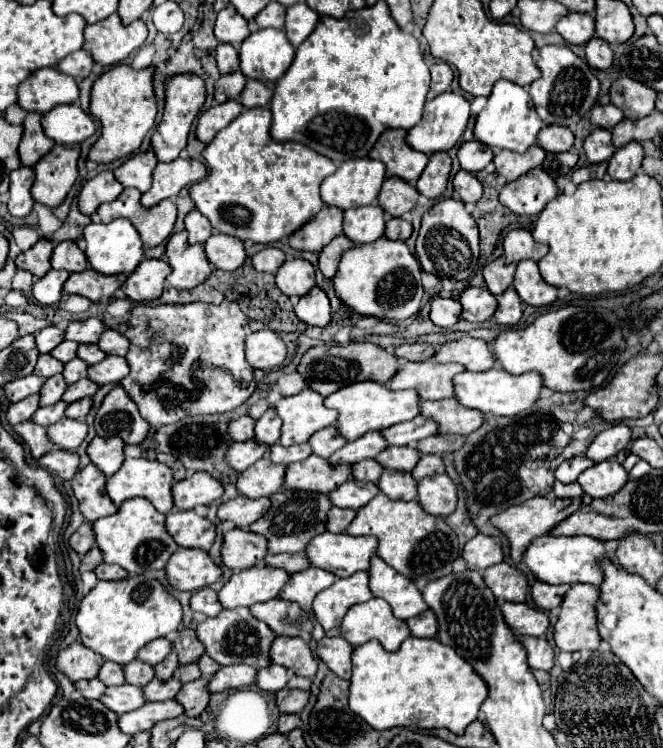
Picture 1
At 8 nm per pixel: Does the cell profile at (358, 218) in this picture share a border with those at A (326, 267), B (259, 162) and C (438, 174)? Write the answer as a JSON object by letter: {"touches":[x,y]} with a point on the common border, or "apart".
{"A":{"touches":[349,238]},"B":"apart","C":"apart"}

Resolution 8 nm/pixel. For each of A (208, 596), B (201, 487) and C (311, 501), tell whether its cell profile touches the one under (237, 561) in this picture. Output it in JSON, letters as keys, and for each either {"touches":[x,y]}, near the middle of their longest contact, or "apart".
{"A":"apart","B":"apart","C":{"touches":[262,535]}}

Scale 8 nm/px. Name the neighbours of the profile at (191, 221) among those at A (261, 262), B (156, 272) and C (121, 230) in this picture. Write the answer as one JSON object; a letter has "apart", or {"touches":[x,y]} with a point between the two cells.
{"A":"apart","B":"apart","C":"apart"}

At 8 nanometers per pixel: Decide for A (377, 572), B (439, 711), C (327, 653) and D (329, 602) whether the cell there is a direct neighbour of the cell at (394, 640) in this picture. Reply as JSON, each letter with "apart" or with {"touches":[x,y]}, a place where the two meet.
{"A":{"touches":[390,608]},"B":{"touches":[383,646]},"C":{"touches":[347,640]},"D":{"touches":[352,606]}}

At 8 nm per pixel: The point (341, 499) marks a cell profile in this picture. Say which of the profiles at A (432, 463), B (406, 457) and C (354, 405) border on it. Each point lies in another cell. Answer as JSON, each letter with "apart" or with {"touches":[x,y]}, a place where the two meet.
{"A":"apart","B":"apart","C":"apart"}

